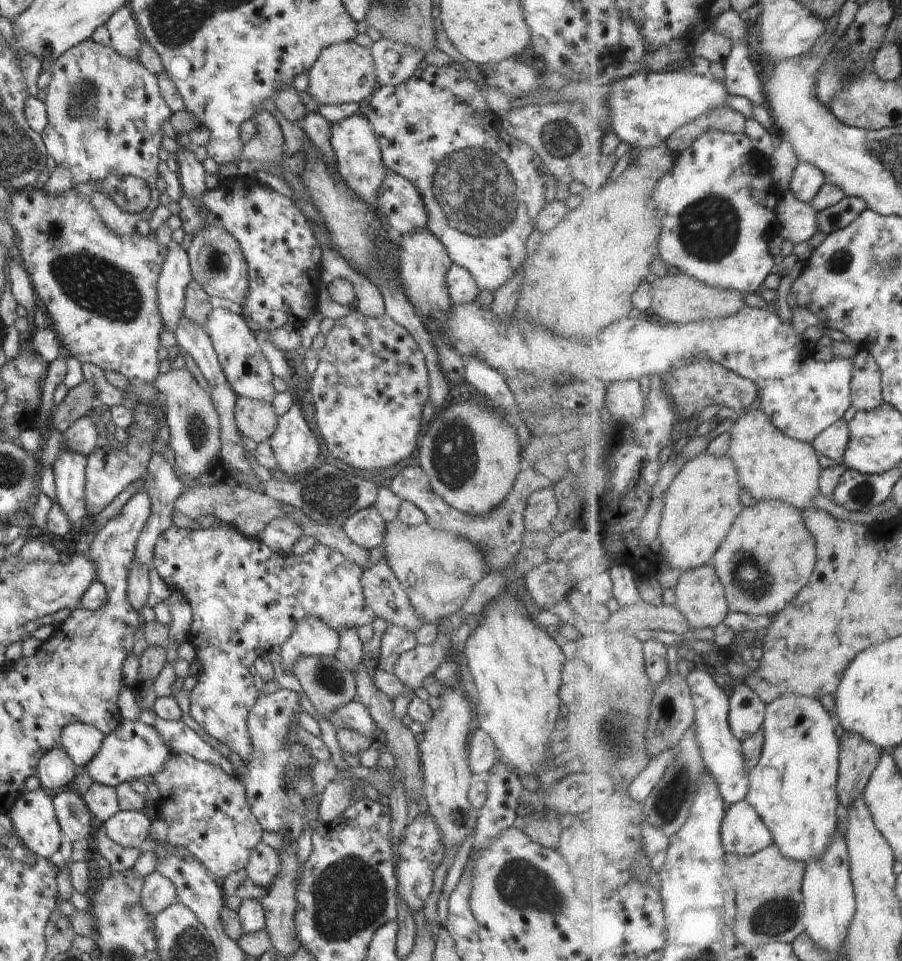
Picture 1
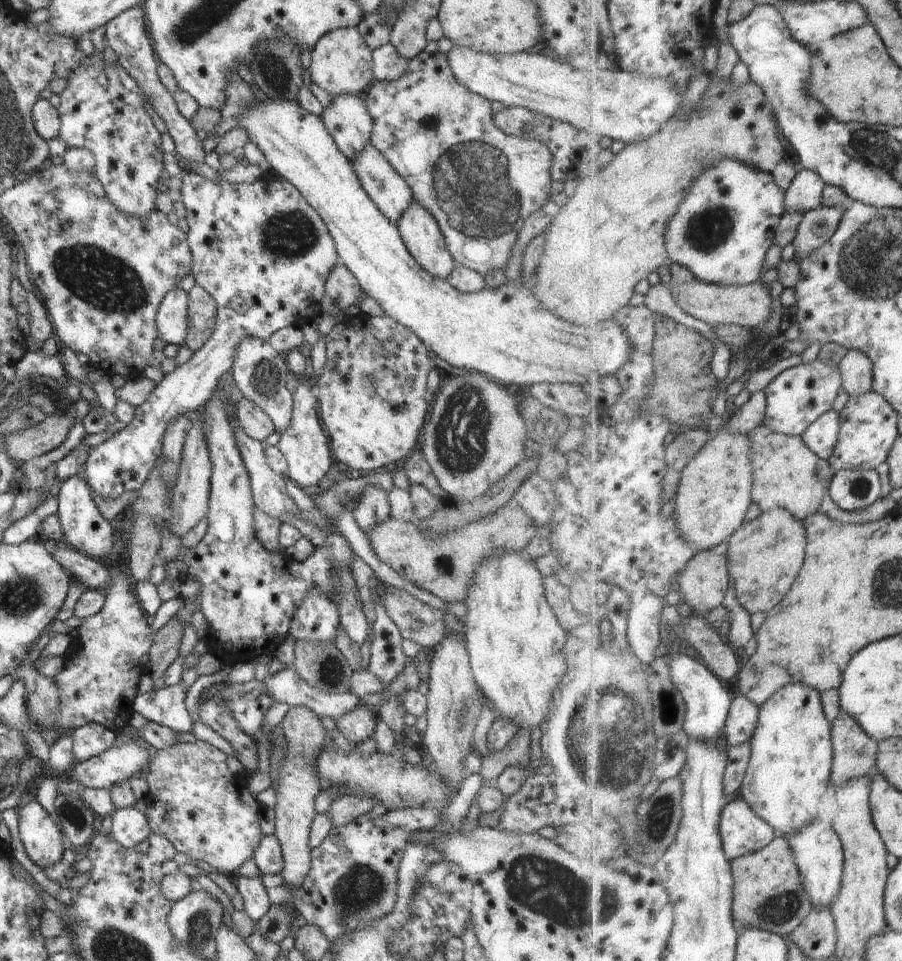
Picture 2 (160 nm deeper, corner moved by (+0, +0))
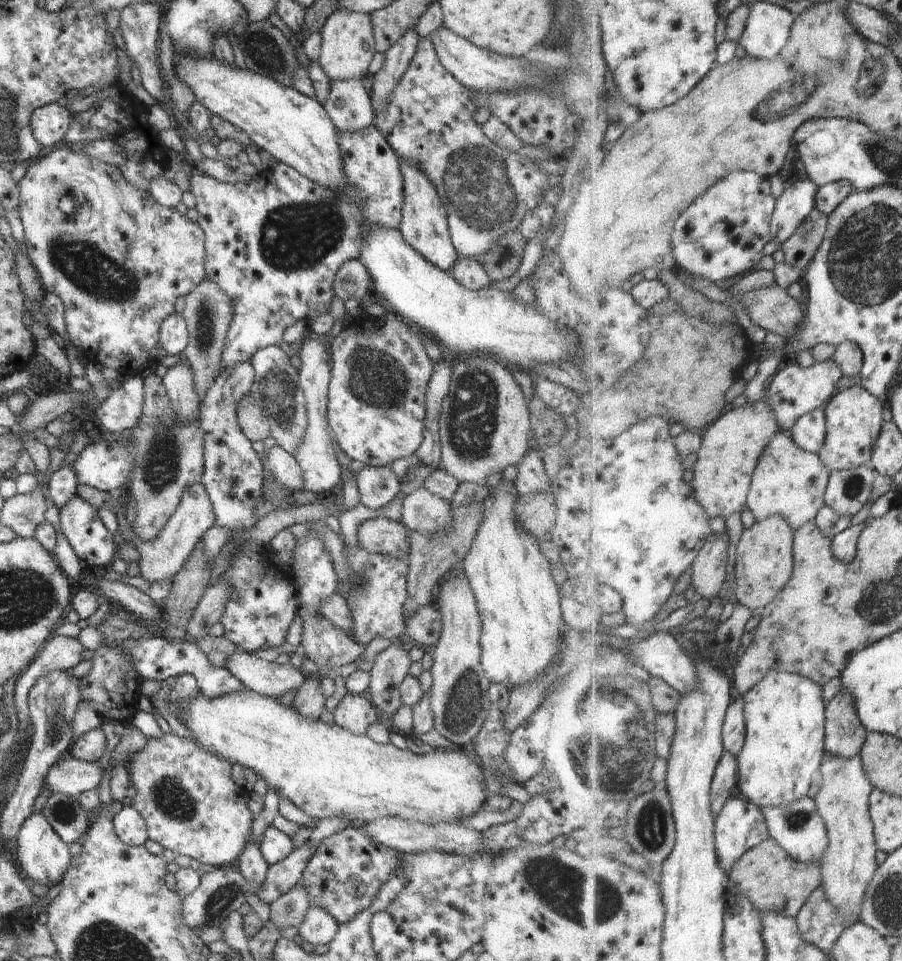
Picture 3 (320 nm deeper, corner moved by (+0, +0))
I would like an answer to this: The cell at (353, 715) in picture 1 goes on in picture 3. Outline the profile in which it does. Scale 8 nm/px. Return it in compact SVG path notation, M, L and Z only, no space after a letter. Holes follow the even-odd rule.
M236 652L226 657L226 670L257 694L282 697L286 692L297 693L305 676L292 665L280 665L256 658L252 653Z

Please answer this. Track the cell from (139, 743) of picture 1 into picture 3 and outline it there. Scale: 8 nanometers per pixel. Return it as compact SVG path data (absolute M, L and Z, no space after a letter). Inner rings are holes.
M76 758L59 760L48 770L43 790L48 790L51 795L61 793L76 797L97 789L104 776L100 766L102 764L98 762L88 763Z

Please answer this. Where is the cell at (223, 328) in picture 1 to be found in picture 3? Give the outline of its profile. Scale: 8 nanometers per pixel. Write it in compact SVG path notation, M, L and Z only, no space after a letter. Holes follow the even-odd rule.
M271 345L254 352L248 362L254 368L254 382L249 393L258 408L268 418L270 437L276 440L277 446L294 457L306 432L306 408L304 396L298 384L298 371L292 366L289 357L279 345Z

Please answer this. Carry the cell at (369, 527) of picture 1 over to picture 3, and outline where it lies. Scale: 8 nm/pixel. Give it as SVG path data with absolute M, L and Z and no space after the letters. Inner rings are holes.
M365 467L355 474L362 505L372 510L384 508L401 490L401 481L391 467Z

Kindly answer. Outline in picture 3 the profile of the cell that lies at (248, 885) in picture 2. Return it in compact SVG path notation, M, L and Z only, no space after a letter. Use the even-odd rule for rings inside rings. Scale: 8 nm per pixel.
M253 834L248 836L248 842L242 848L235 865L242 876L244 876L244 880L248 880L253 893L258 892L260 886L264 884L269 868L268 864L264 862L264 858L260 854L259 845L256 844L254 838Z

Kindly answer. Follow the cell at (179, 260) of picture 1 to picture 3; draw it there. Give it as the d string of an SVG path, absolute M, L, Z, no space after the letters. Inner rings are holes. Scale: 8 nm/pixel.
M175 310L166 316L166 320L162 322L159 331L159 345L168 355L178 356L184 353L188 343L188 330L185 319Z

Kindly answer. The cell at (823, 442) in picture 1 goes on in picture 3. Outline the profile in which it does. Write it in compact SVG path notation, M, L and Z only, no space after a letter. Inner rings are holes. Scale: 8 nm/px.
M822 404L817 410L802 416L790 434L802 449L820 454L829 434L827 406Z

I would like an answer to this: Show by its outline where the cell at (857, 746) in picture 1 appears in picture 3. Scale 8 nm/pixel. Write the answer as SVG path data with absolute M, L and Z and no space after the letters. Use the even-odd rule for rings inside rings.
M844 688L827 707L827 752L845 757L861 756L868 734L854 693Z

